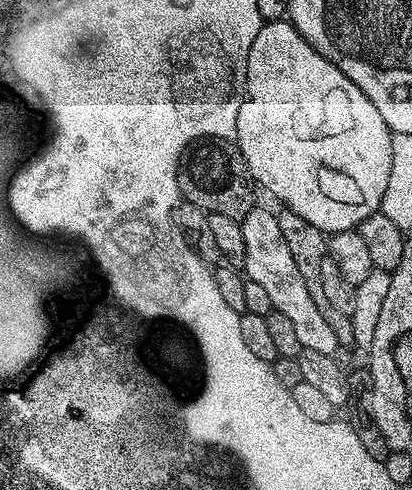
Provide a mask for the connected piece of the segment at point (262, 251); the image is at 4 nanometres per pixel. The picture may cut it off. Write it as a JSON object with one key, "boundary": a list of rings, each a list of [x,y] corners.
{"boundary":[[[255,206],[241,219],[245,251],[244,275],[251,282],[259,282],[259,286],[263,286],[263,291],[271,298],[273,311],[284,314],[292,322],[302,349],[336,357],[339,345],[335,334],[327,318],[319,314],[319,306],[315,306],[311,290],[307,290],[307,282],[303,282],[303,274],[299,274],[299,266],[295,266],[295,258],[291,258],[291,246],[287,246],[287,238],[283,230],[279,230],[277,217],[276,211]]]}

